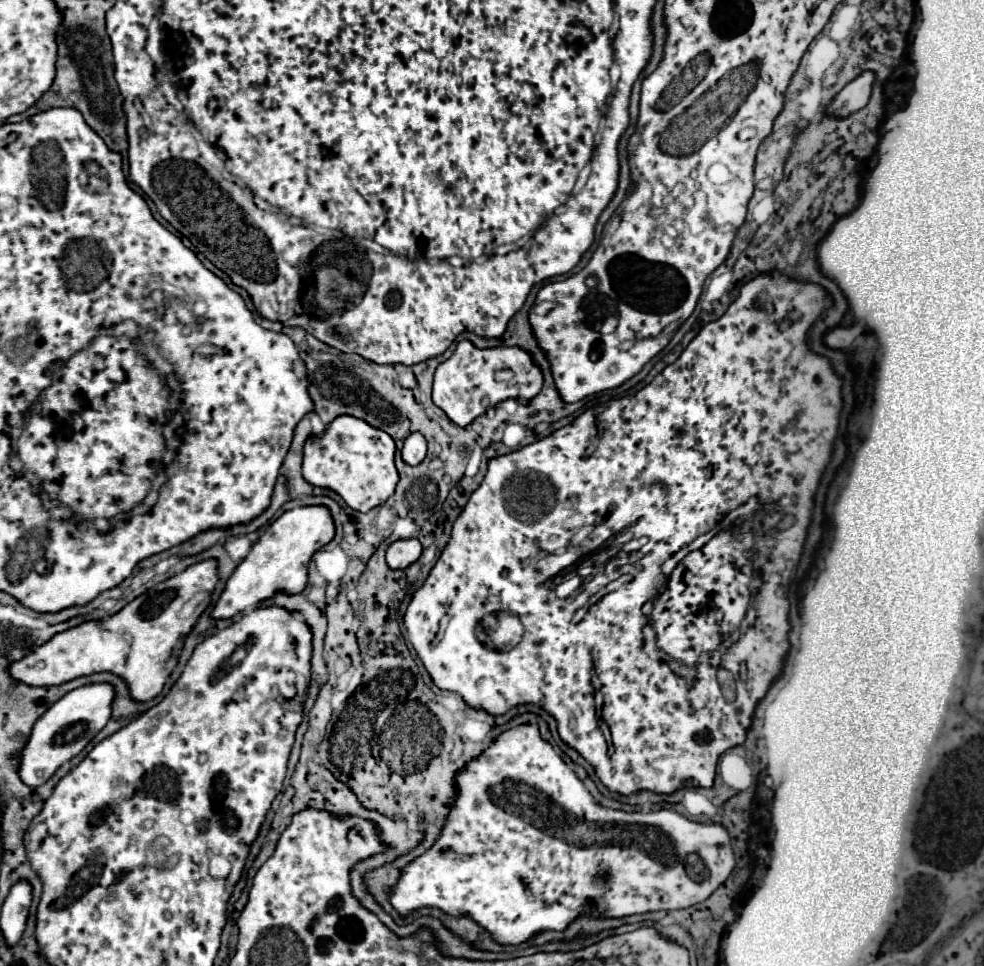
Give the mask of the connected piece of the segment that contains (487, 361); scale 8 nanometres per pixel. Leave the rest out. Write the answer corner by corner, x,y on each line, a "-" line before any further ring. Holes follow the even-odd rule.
469,340
457,344
451,358
441,362
433,376
433,390
431,398
433,404
439,406
451,422
457,426
471,424
477,416
485,414
487,408
497,406
503,400
515,398
521,402
529,402
533,396
539,394
543,386
543,376
539,368
531,362
531,356
521,348
487,348
479,350
-
509,372
509,376
501,374

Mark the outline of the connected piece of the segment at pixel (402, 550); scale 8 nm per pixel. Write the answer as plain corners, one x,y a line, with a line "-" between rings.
415,538
397,540
387,548
387,564
393,570
403,570
421,556
421,544

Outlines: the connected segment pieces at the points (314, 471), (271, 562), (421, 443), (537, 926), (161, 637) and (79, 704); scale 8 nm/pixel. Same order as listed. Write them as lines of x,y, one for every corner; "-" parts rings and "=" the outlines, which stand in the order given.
337,416
321,438
313,436
305,442
303,478
313,486
337,492
351,510
369,512
381,506
397,486
393,456
395,442
389,434
353,416
=
325,506
293,508
285,512
283,516
279,516
265,530
265,534
253,544
247,558
229,576
225,590
211,612
211,618
213,620
233,618
245,608
257,606
259,602
269,600
271,596
275,596
275,592
285,592
285,594
303,592
307,584
307,566
313,552
317,552
327,542
331,542
333,536
335,536
335,526
=
411,432
405,442
403,442
403,448
401,448
401,458
405,464
409,466
417,466
421,464
421,460
425,458
425,438
419,434
419,432
=
519,724
519,726
513,726
511,730
505,730
477,758
471,758
461,770
455,772
453,784
455,784
455,796
447,804
449,814
445,818
445,826
439,838
425,854
421,854
419,858
415,858
413,862
401,868
401,876
391,890
389,902
401,918
407,918
417,908
439,908
447,916
455,916
455,918
469,916
483,930
487,930
497,944
517,946
545,930
563,932
575,918
583,914
591,914
591,908
595,908
595,904
601,898
607,898
609,894
611,894
611,908
607,912
609,918
623,918
623,916
633,916
633,914
645,914
645,912
657,912
657,910
679,910
679,908
695,906
707,900
717,890
717,886
727,880
727,876
735,868
735,856
731,850
729,834
725,826
721,824
693,822
667,808
661,808
657,812
623,812
623,810
603,808
599,802
591,798
591,792
583,784
583,780
575,774
575,770
555,752
555,748
547,740
541,738
537,724
=
203,560
185,568
183,572
167,578
149,592
129,602
121,612
101,622
87,622
77,628
69,628
49,642
39,646
35,652
11,662
7,672
13,680
27,686
59,686
79,676
91,676
99,672
117,674
129,688
129,696
135,702
149,702
161,690
177,664
185,636
195,626
203,612
203,606
195,610
193,618
181,620
177,612
197,592
213,592
217,584
217,562
=
89,684
57,700
33,724
29,740
21,750
21,764
17,770
21,782
27,786
41,786
55,774
59,766
63,766
73,756
77,756
93,740
93,736
109,722
113,696
115,692
111,684

